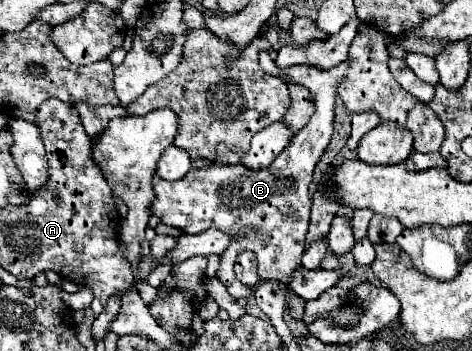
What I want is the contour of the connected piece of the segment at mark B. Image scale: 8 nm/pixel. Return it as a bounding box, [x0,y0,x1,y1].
[150,52,350,298]

